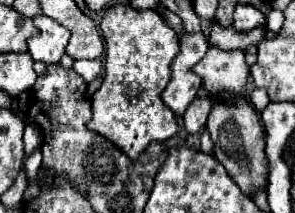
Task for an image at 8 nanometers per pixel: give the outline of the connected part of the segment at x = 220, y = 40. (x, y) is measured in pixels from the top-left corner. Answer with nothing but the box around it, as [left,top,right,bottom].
[210,21,266,49]

